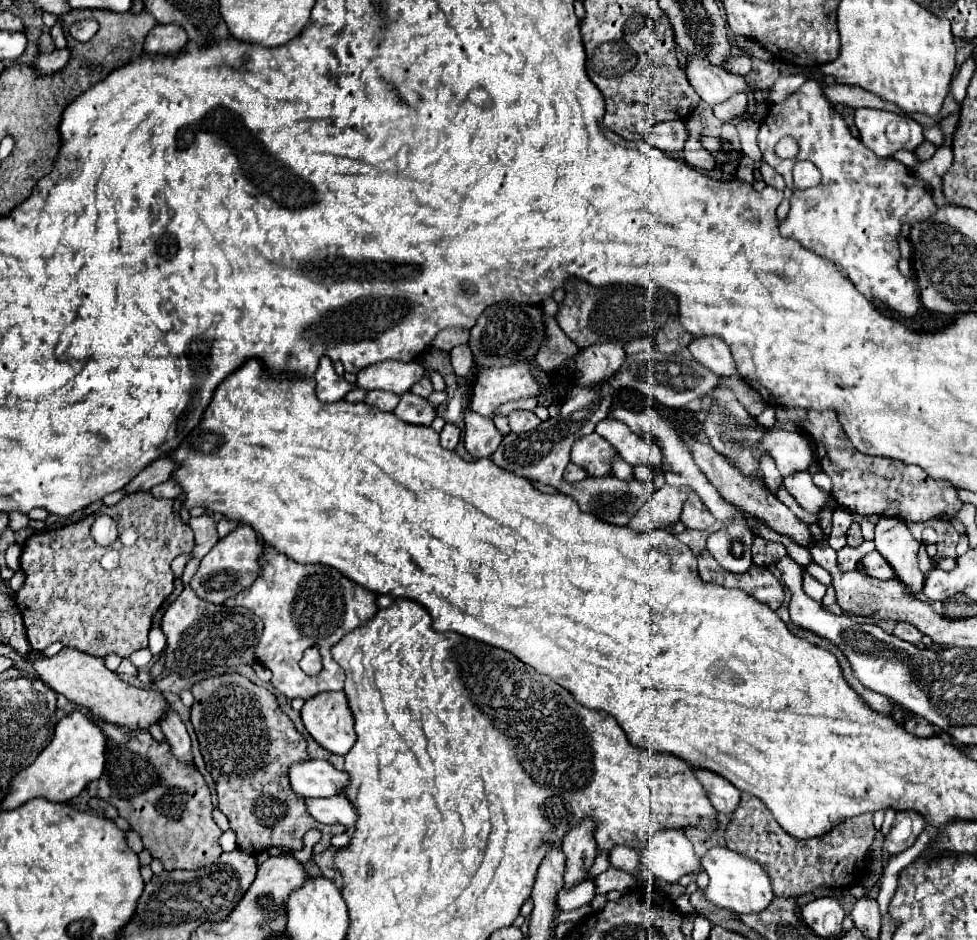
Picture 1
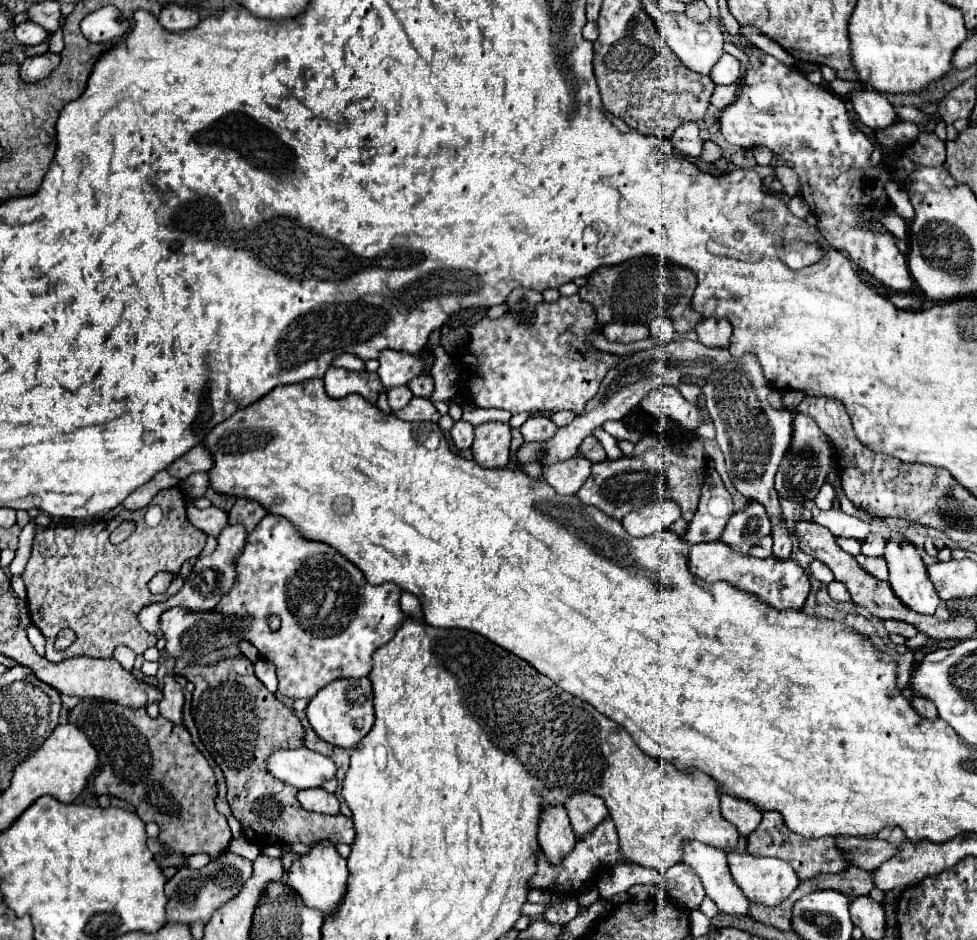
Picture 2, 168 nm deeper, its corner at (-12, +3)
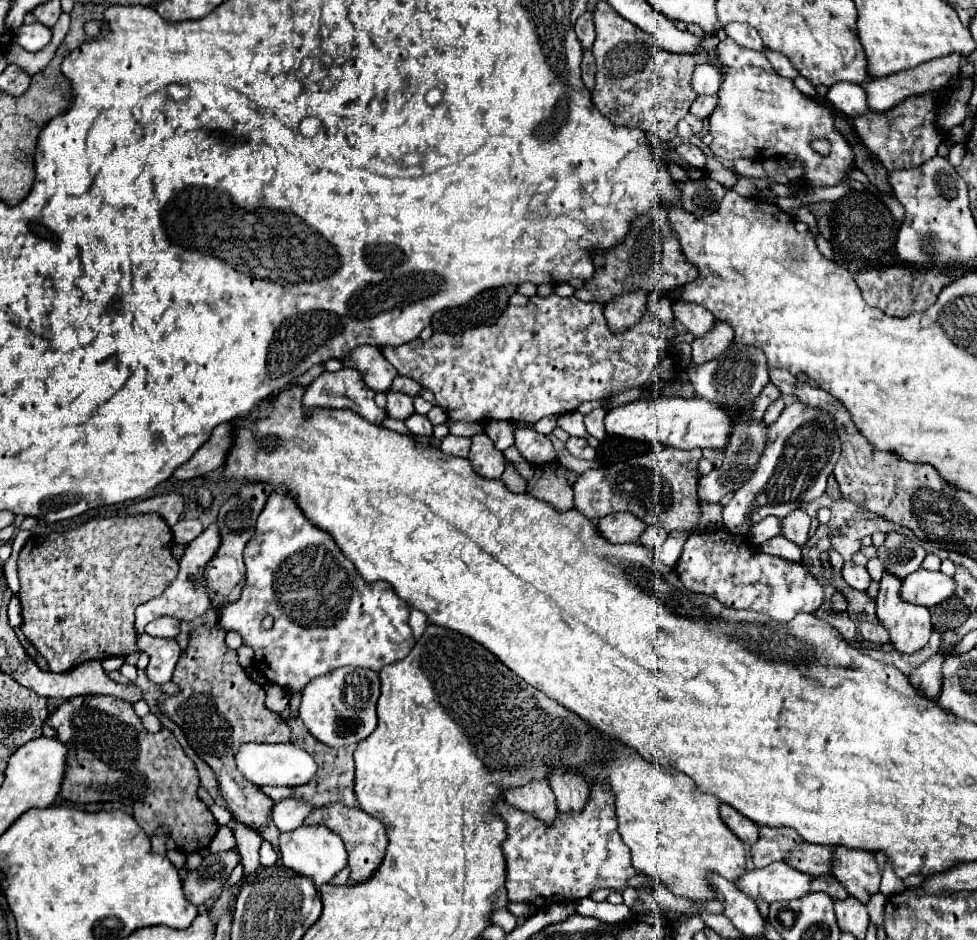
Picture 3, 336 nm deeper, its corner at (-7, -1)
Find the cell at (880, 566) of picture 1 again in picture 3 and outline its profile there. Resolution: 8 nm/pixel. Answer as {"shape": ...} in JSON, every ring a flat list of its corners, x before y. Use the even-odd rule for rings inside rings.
{"shape":[[845,562,843,568,841,568,841,574,843,574,843,580,847,582,847,586,851,586,853,590,861,590,863,592,871,584,871,576,869,576,867,568,857,566,853,562]]}

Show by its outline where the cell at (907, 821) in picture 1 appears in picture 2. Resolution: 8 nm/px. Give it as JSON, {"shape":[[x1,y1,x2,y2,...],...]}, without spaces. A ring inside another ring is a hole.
{"shape":[[838,836,836,844,846,852,846,856,850,854,850,860,858,868,864,868,864,870,878,868,882,862,898,854,898,848,902,848,902,844,894,846,880,838,872,838,870,842,866,842,864,838,854,838,854,836]]}

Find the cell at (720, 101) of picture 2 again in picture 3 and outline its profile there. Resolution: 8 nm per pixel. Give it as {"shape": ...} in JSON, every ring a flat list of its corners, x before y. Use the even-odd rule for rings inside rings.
{"shape":[[697,96,695,102,693,102,693,106,691,106,691,110,689,110,689,114,693,114,695,118,705,120,715,110,715,104,717,104,715,96]]}

